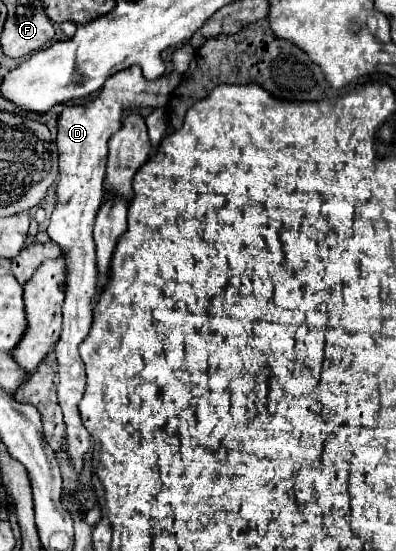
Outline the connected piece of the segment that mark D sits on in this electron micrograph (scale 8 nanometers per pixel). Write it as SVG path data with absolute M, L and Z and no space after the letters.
M133 65L129 69L123 69L121 73L115 73L113 77L109 77L103 85L101 97L83 103L83 105L71 105L65 107L59 121L57 121L57 153L59 153L59 185L57 185L57 205L55 211L51 215L49 227L47 227L47 235L59 243L61 251L67 257L67 287L65 287L65 303L63 303L63 331L61 331L61 339L55 345L55 355L57 355L57 377L59 377L59 385L57 385L57 397L59 397L59 405L63 409L65 415L65 451L69 453L69 459L77 471L77 475L81 473L83 467L83 457L91 447L91 435L87 433L87 429L81 423L81 415L79 415L79 401L83 397L83 389L85 389L85 367L83 361L79 357L79 343L89 335L91 323L93 323L93 301L97 295L97 267L95 267L95 243L93 243L93 223L95 223L95 215L101 207L103 201L103 179L105 179L105 165L107 165L107 141L111 139L111 135L121 129L121 121L123 121L123 113L129 109L139 109L139 107L165 107L169 101L169 95L173 93L173 89L179 85L181 75L177 75L175 71L169 75L163 75L155 81L147 81L141 73L141 67Z

